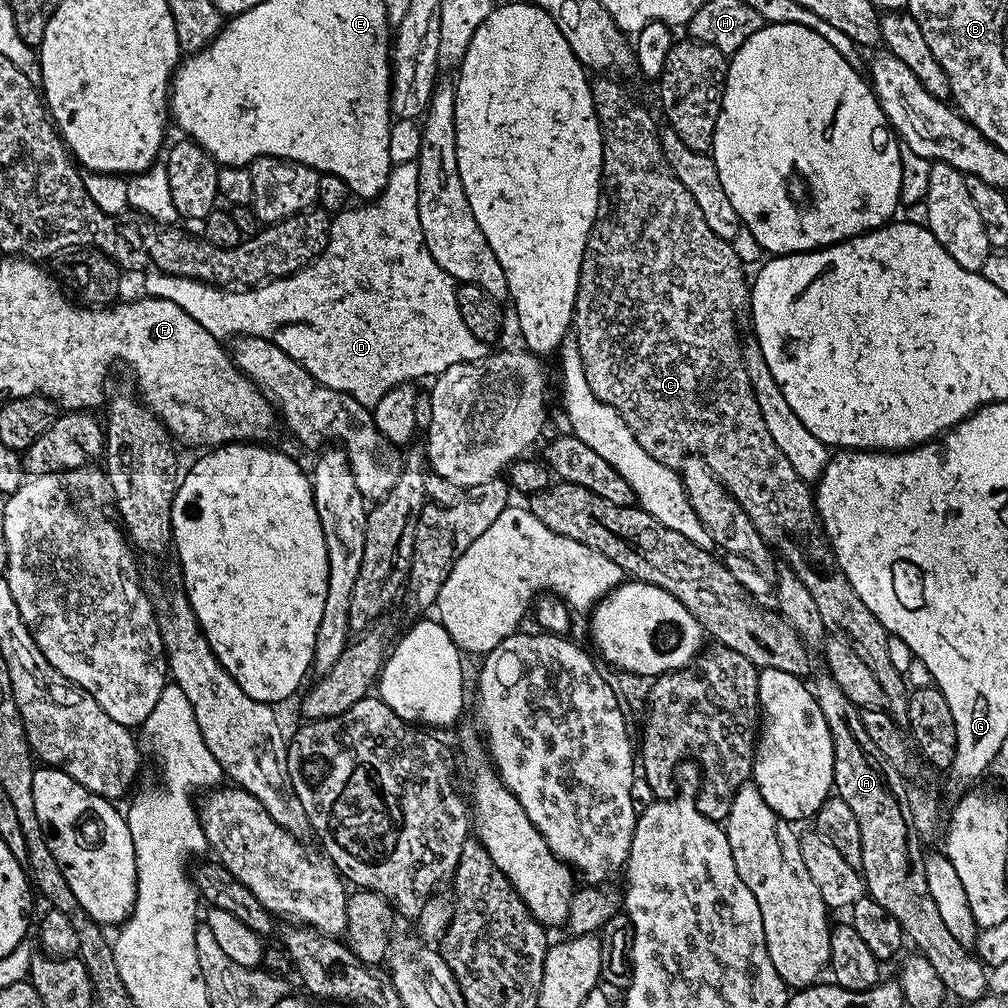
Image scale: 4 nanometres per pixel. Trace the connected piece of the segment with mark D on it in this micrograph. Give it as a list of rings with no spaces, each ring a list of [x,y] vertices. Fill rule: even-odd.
[[[414,162],[395,165],[380,195],[360,207],[364,208],[349,206],[332,216],[326,250],[319,260],[292,276],[233,290],[152,270],[144,280],[143,291],[182,306],[194,322],[218,338],[232,335],[232,338],[271,340],[322,386],[354,397],[369,410],[391,388],[416,382],[419,376],[435,378],[450,366],[481,359],[480,340],[466,330],[466,322],[458,314],[457,281],[434,262],[422,238],[422,222],[418,218],[418,166]]]

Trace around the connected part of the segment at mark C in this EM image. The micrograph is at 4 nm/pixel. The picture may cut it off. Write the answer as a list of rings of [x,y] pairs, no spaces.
[[[600,74],[591,81],[592,101],[596,117],[600,123],[602,134],[602,195],[600,198],[600,209],[596,212],[596,220],[592,223],[592,229],[586,242],[586,250],[582,254],[582,266],[578,278],[578,294],[576,295],[576,311],[574,313],[574,341],[577,344],[578,354],[581,356],[582,369],[585,370],[586,382],[590,390],[603,404],[608,404],[626,422],[626,426],[634,434],[638,446],[650,454],[650,458],[661,460],[667,468],[679,469],[690,454],[695,454],[704,461],[704,465],[712,471],[712,475],[720,481],[723,489],[728,495],[738,501],[742,510],[754,522],[758,534],[762,534],[764,541],[768,543],[769,549],[780,551],[779,559],[788,567],[810,590],[811,597],[818,605],[818,615],[824,623],[825,633],[836,638],[843,638],[850,646],[854,646],[854,654],[870,666],[874,678],[878,680],[878,686],[882,686],[882,694],[886,701],[886,711],[897,722],[908,719],[908,693],[910,691],[909,681],[905,673],[894,670],[890,662],[890,650],[888,649],[887,630],[866,610],[866,602],[854,594],[854,586],[842,574],[842,570],[836,565],[836,556],[832,552],[832,545],[828,543],[824,535],[824,528],[820,525],[820,516],[816,512],[816,501],[813,489],[790,466],[790,462],[778,446],[774,446],[774,438],[770,438],[770,430],[766,430],[766,421],[762,419],[762,410],[758,410],[758,398],[754,398],[754,390],[750,386],[750,378],[744,369],[744,358],[742,355],[742,332],[736,329],[736,308],[749,303],[750,288],[744,284],[744,268],[740,265],[740,256],[732,249],[733,245],[727,240],[718,238],[710,226],[706,226],[706,218],[702,218],[702,210],[698,210],[698,202],[690,195],[690,190],[678,182],[678,178],[670,170],[670,166],[664,160],[664,151],[660,149],[660,137],[656,120],[623,88],[619,79],[608,74]]]

